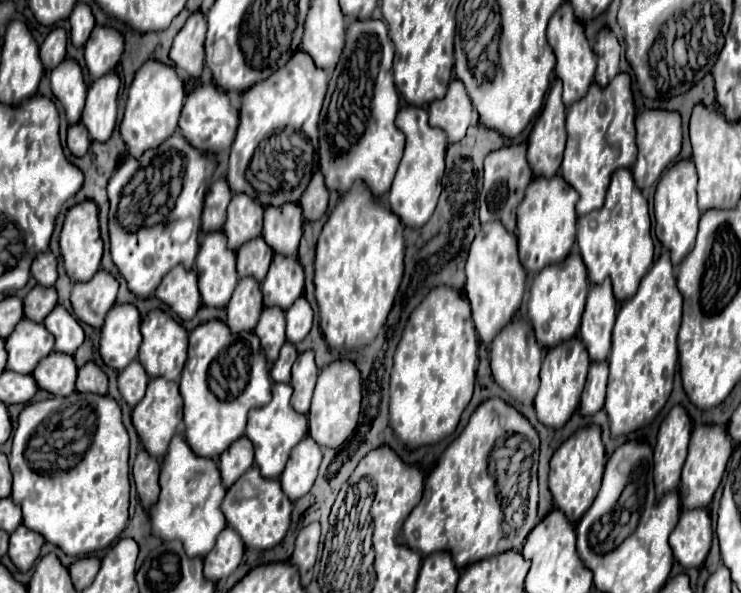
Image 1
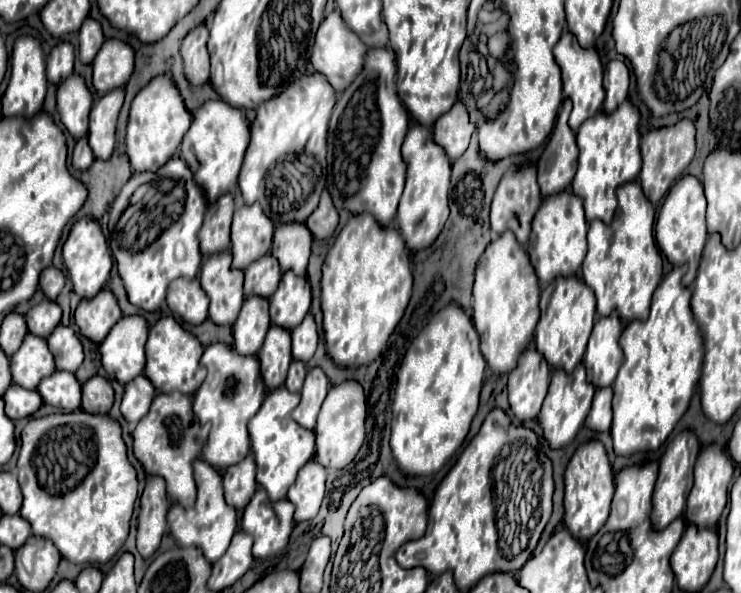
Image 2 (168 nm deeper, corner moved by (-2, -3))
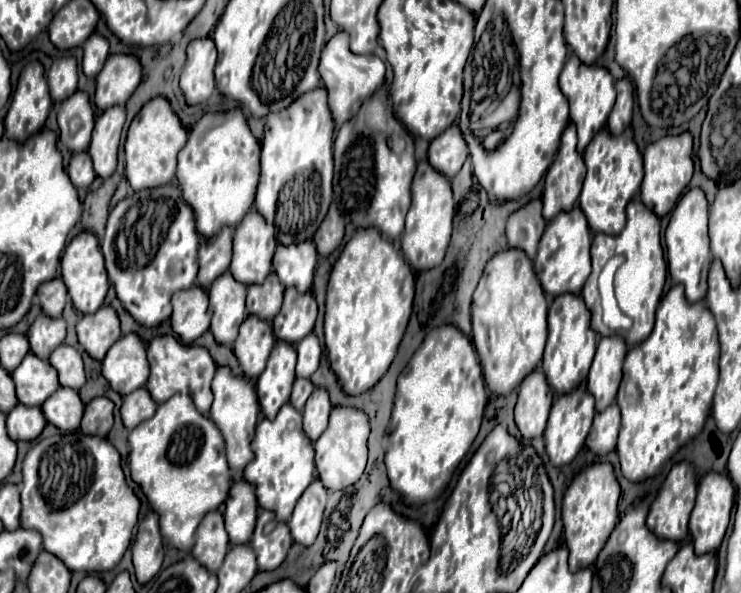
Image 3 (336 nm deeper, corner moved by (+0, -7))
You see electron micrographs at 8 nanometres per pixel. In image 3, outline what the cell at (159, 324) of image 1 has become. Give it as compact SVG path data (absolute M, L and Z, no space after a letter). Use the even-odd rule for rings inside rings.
M161 335L161 337L155 337L149 343L147 359L149 359L149 365L151 365L151 375L149 375L149 381L147 381L147 391L151 393L153 401L163 403L171 395L175 395L177 391L181 391L181 381L189 383L189 377L201 377L201 391L195 391L195 393L191 391L191 395L195 399L197 411L207 415L209 403L213 401L211 379L213 379L213 371L217 369L217 363L211 359L207 349L197 347L197 345L185 345L185 343L179 345L179 341L173 335Z

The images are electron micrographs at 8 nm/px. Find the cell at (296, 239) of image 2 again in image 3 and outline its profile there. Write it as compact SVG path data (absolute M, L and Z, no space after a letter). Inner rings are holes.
M301 241L291 245L277 245L273 257L273 269L285 287L293 285L299 291L309 291L313 283L317 263L317 249L313 241Z

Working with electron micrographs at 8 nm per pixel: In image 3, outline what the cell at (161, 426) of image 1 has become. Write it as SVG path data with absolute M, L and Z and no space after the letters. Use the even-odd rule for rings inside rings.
M177 393L165 403L161 403L151 419L147 419L145 423L133 429L133 433L129 435L129 447L131 447L131 453L129 453L131 477L139 483L139 487L147 495L151 509L159 513L163 537L167 539L169 545L181 551L189 551L193 547L195 529L201 523L203 515L211 509L221 507L229 495L231 473L225 459L225 445L223 445L221 433L217 431L215 423L209 417L201 415L193 407L193 401L189 399L189 395Z

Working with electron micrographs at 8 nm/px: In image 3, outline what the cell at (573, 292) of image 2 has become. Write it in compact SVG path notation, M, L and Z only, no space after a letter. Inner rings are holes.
M557 295L549 307L547 329L549 335L541 367L549 379L549 385L557 393L569 393L573 387L577 387L577 383L587 379L599 339L599 335L591 329L591 311L583 303L581 295Z

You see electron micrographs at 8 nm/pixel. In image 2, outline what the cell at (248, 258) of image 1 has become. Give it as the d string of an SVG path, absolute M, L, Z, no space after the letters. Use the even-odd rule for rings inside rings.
M265 255L245 269L245 297L259 295L269 299L279 285L281 269L275 257Z

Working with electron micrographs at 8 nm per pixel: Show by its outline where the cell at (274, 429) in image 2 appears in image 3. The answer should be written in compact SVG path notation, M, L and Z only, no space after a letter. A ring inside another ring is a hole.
M285 403L275 419L261 419L257 423L257 431L253 437L253 461L245 467L245 479L255 485L257 501L263 509L275 511L277 519L289 521L293 507L305 487L315 479L315 465L313 465L313 443L303 433L301 427L301 413L291 405Z

